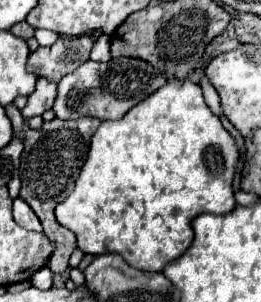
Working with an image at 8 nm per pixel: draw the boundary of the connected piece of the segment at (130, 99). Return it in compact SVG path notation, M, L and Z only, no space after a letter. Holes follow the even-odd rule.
M112 58L110 62L84 62L76 72L64 76L58 82L56 116L62 120L76 120L80 116L92 116L98 120L118 120L146 96L166 84L166 76L158 72L150 62L138 58ZM102 68L102 74L100 74Z

